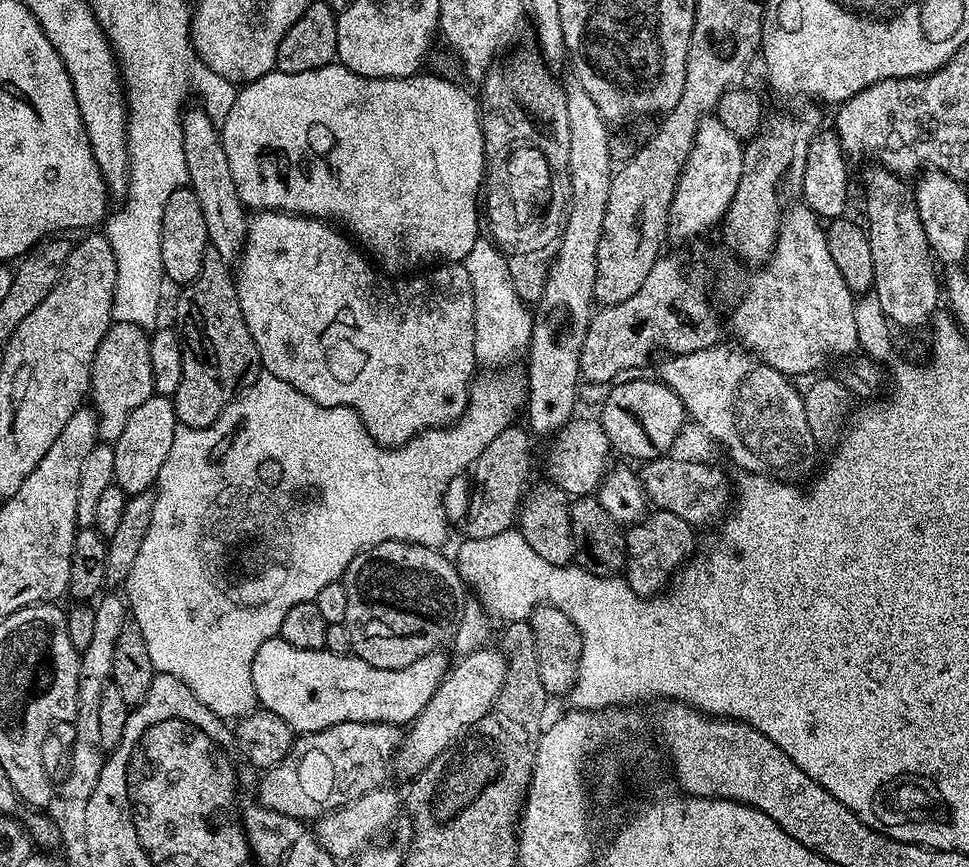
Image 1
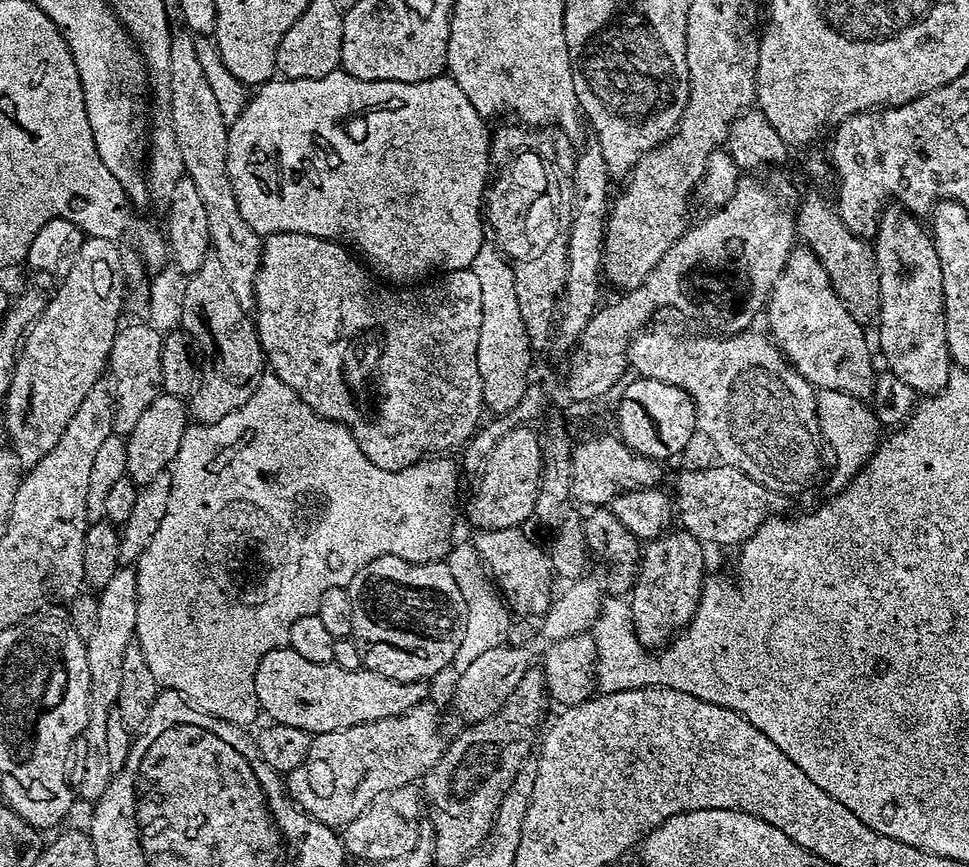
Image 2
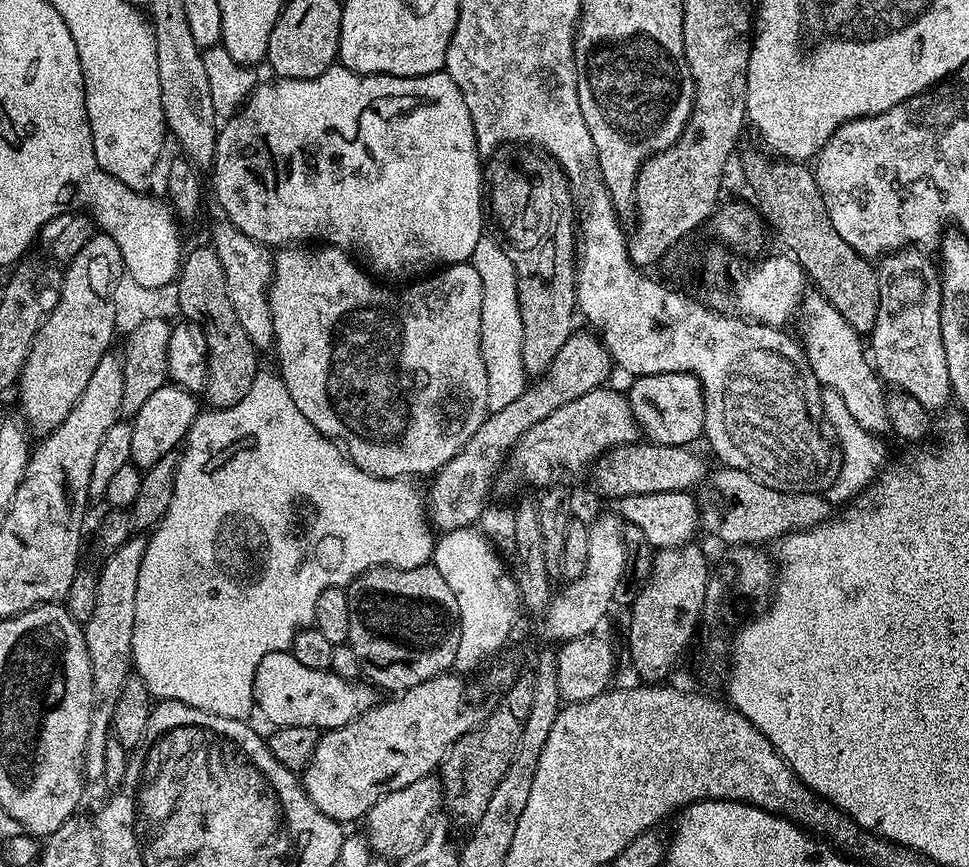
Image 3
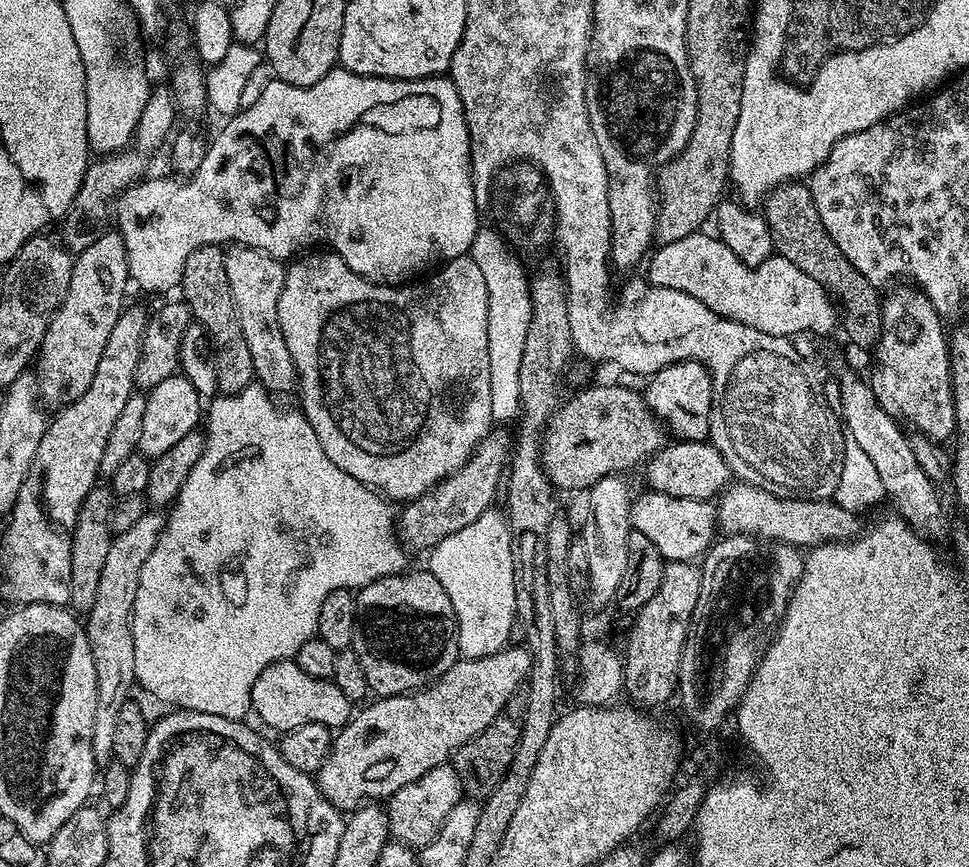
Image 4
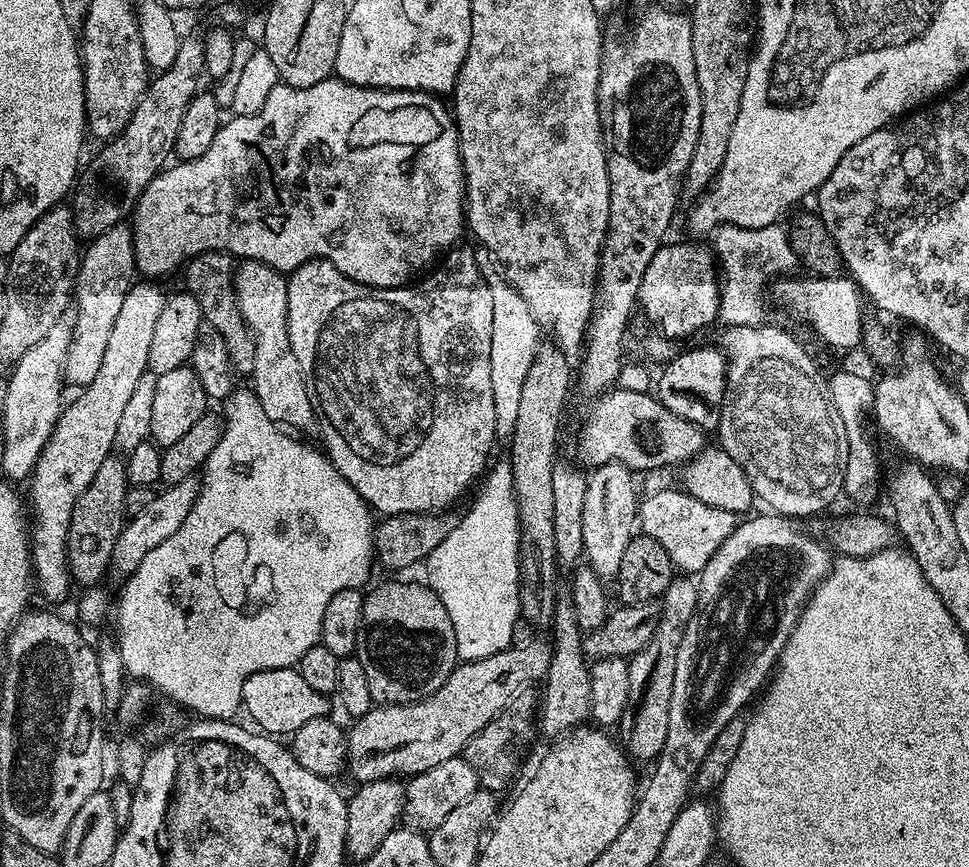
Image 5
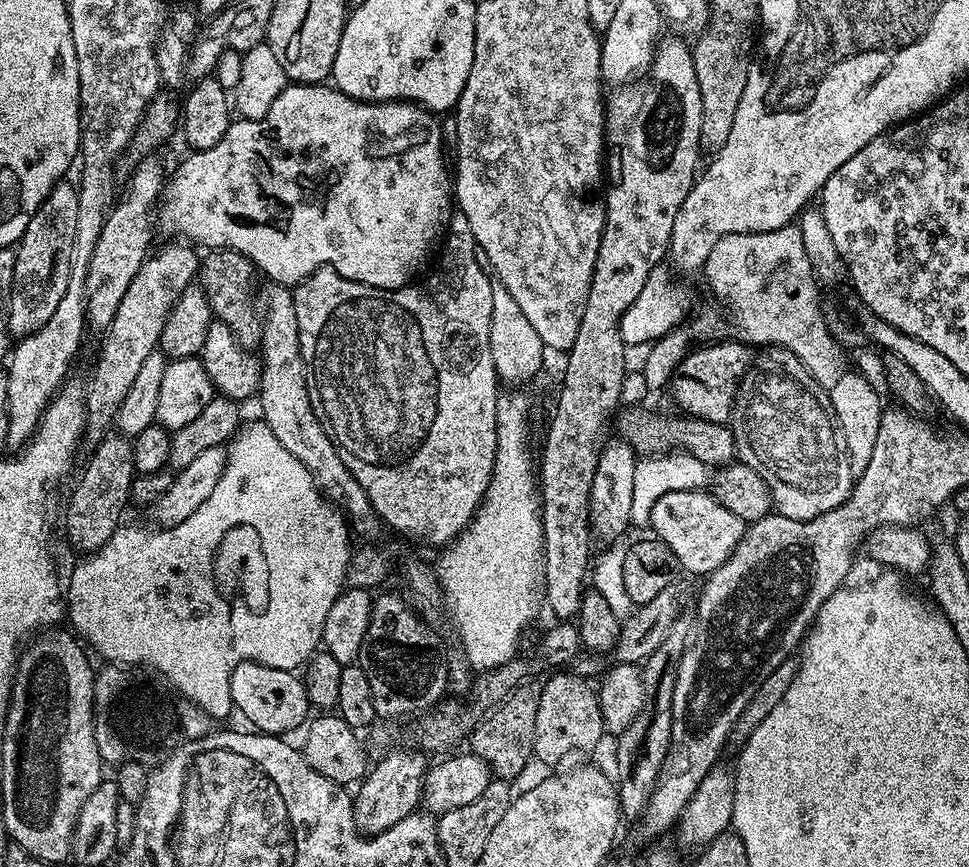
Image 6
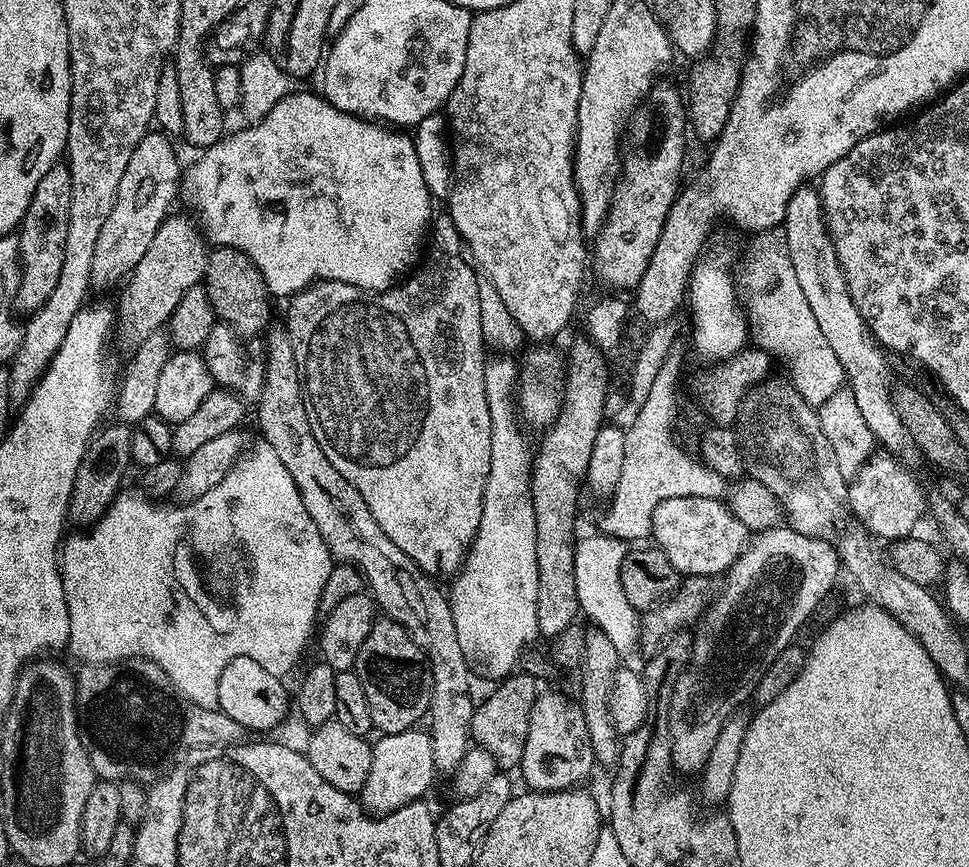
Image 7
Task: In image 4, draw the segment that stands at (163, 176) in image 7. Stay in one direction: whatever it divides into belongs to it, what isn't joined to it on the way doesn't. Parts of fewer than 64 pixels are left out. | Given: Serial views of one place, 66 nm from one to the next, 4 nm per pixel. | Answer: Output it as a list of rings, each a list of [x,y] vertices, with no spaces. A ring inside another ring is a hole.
[[[119,231],[105,232],[98,242],[86,246],[73,259],[66,298],[42,338],[34,364],[38,395],[45,405],[60,406],[69,398],[86,394],[94,379],[94,370],[102,362],[102,350],[106,350],[110,330],[114,330],[114,322],[118,322],[125,307],[124,287],[129,284],[128,255]]]

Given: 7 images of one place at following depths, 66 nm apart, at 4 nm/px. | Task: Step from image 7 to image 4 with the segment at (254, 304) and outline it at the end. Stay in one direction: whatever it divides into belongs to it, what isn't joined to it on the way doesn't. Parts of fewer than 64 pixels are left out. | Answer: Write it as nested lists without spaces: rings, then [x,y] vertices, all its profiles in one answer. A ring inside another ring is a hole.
[[[203,244],[198,246],[198,250],[194,250],[194,254],[190,254],[190,258],[186,258],[186,266],[182,270],[182,278],[180,279],[179,291],[184,292],[182,296],[183,303],[188,305],[188,309],[192,312],[192,319],[195,323],[201,324],[208,331],[208,336],[212,340],[212,347],[216,353],[216,387],[225,396],[233,396],[242,390],[246,390],[248,384],[254,380],[254,362],[250,358],[250,349],[246,347],[246,338],[242,338],[242,326],[238,326],[238,318],[234,310],[234,302],[230,298],[230,282],[226,282],[226,262],[224,261],[224,248],[219,244]]]

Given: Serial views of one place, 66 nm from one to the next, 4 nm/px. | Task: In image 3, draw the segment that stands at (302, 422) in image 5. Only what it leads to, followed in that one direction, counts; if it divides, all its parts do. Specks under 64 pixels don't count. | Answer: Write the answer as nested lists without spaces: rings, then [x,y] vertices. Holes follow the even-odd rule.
[[[227,222],[213,226],[210,246],[218,254],[218,262],[222,262],[222,274],[226,274],[226,294],[230,294],[230,306],[234,306],[238,322],[242,322],[246,338],[250,338],[257,350],[271,349],[274,328],[268,305],[268,287],[272,284],[273,253]]]

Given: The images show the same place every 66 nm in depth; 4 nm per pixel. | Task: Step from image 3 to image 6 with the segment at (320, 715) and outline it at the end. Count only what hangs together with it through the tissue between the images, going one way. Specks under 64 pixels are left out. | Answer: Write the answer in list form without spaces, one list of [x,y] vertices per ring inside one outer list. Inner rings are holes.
[[[248,660],[245,664],[239,664],[232,672],[230,694],[235,711],[241,712],[253,724],[249,725],[260,734],[288,734],[284,732],[294,731],[300,723],[303,725],[309,719],[310,705],[304,681],[295,671],[278,670]]]

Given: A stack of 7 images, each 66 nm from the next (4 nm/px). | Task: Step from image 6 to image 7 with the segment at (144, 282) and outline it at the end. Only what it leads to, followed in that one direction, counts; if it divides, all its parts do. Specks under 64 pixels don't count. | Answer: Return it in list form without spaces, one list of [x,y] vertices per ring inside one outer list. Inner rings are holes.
[[[169,214],[162,222],[158,234],[154,234],[154,242],[150,242],[150,250],[142,254],[142,262],[138,262],[127,281],[128,293],[120,312],[118,308],[118,324],[128,331],[133,342],[161,331],[171,320],[178,302],[182,302],[182,294],[208,275],[210,244],[201,225],[188,216],[176,215]]]

